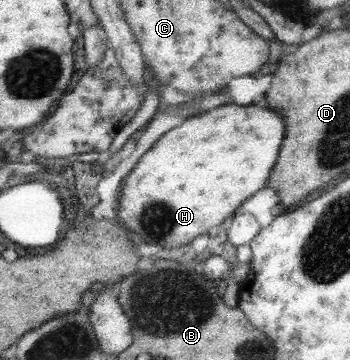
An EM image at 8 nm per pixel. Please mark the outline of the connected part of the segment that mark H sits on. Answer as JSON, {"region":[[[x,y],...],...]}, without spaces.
{"region":[[[227,104],[219,108],[207,111],[207,114],[201,114],[199,118],[189,118],[183,126],[173,128],[171,132],[167,132],[149,152],[147,152],[141,160],[132,166],[132,172],[127,176],[125,183],[120,191],[120,206],[118,209],[118,220],[125,226],[125,230],[129,230],[138,243],[145,242],[151,244],[164,244],[166,250],[177,248],[179,246],[187,246],[193,238],[203,236],[209,232],[209,228],[223,224],[225,218],[234,216],[239,208],[242,208],[243,202],[249,200],[251,196],[257,194],[259,190],[270,186],[271,174],[275,170],[275,164],[279,160],[279,152],[283,146],[287,134],[287,126],[285,126],[285,118],[276,110],[269,110],[269,107],[239,106],[237,104]]]}

